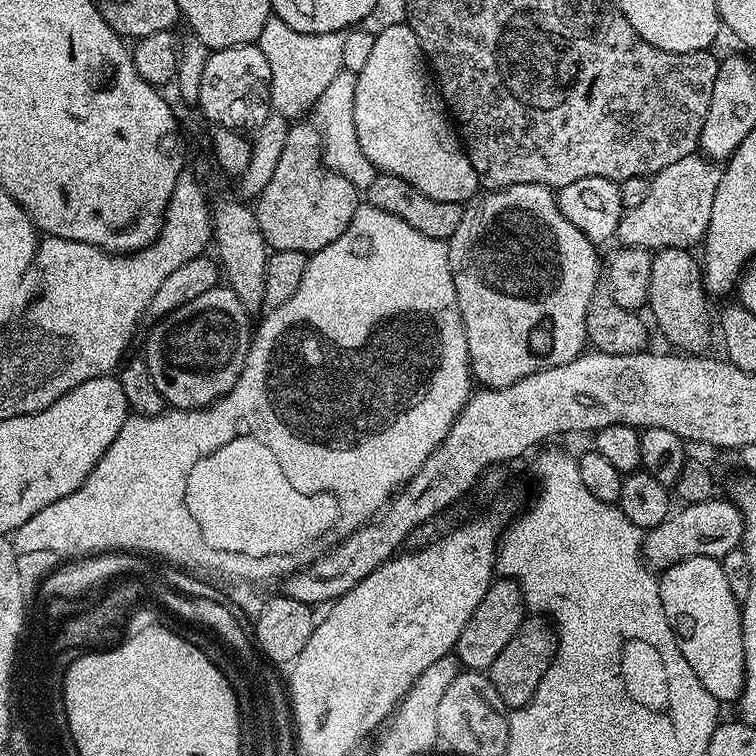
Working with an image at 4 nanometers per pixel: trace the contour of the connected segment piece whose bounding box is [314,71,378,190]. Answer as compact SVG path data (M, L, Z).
M340 72L330 86L320 95L320 101L314 109L314 120L320 130L324 165L346 178L357 190L367 190L370 182L374 182L378 169L362 154L362 146L358 146L358 130L354 126L354 86L355 72Z

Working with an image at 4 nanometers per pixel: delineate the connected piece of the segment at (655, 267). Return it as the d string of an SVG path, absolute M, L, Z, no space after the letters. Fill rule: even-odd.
M662 248L652 252L647 311L652 311L660 332L684 354L700 354L714 336L714 320L708 317L709 293L704 291L702 264L687 248Z

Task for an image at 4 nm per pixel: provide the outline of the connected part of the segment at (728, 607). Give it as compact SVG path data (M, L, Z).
M686 558L674 566L663 569L659 577L662 594L662 610L666 610L666 618L676 635L678 650L682 650L682 658L690 662L690 670L698 674L698 682L714 694L721 702L739 701L740 691L744 688L744 651L742 650L742 626L740 625L740 604L730 594L730 586L726 582L726 574L722 574L719 560L714 558Z

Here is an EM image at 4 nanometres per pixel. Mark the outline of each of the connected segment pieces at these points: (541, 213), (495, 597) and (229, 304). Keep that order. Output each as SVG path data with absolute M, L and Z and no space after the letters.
M523 184L522 186L481 191L464 204L462 222L458 222L458 230L454 230L454 234L446 243L450 258L450 274L454 278L454 294L458 294L458 310L462 314L462 322L466 330L468 362L473 377L483 387L505 388L538 370L562 366L582 355L588 344L586 310L590 310L590 298L602 276L602 260L601 257L600 260L596 257L597 245L592 244L590 238L586 238L586 234L582 234L582 230L578 230L578 226L574 226L564 217L553 189L541 184Z
M511 578L493 579L492 585L486 590L486 598L482 598L482 602L478 602L478 610L470 614L470 622L462 626L462 634L454 649L456 659L468 670L491 669L494 658L498 658L506 642L518 634L525 618L526 605L520 585Z
M217 286L206 290L206 294L198 294L190 302L168 316L157 319L148 336L148 345L142 352L143 359L150 366L150 378L154 378L154 386L158 394L162 394L165 405L172 408L204 408L222 398L238 382L242 374L242 366L246 362L250 343L250 314L242 306L235 294L227 286Z

